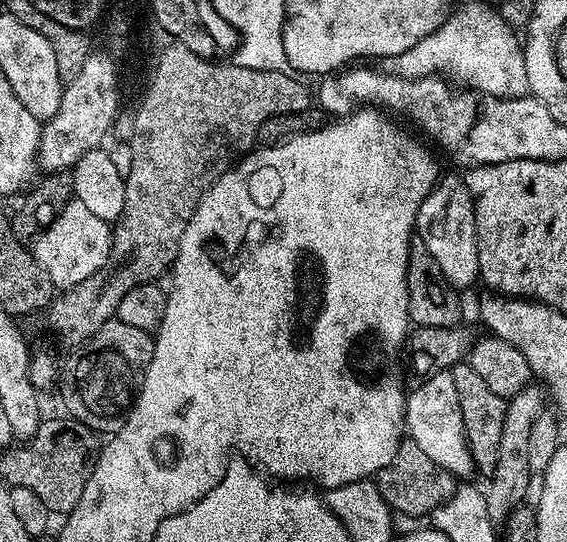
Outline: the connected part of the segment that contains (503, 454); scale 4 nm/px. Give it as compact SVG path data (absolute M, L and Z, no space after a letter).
M540 385L524 386L514 398L508 399L503 416L503 436L499 440L499 460L495 460L495 468L488 475L489 490L484 491L487 500L487 516L491 516L494 524L501 524L512 516L529 494L529 477L531 471L527 464L527 448L531 445L531 424L546 409L547 394Z

